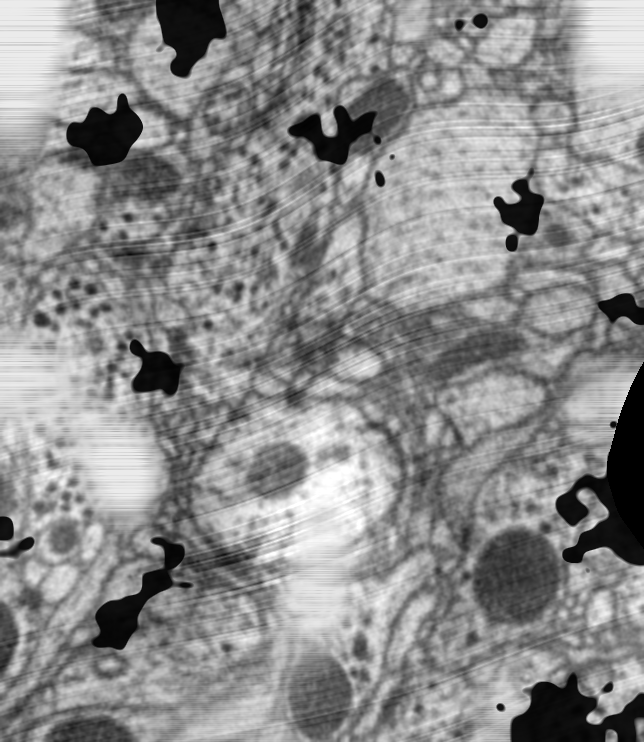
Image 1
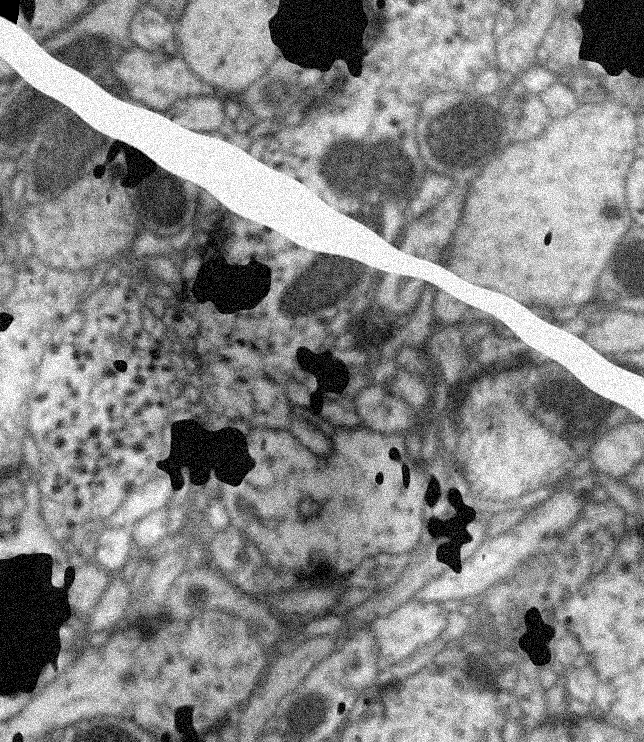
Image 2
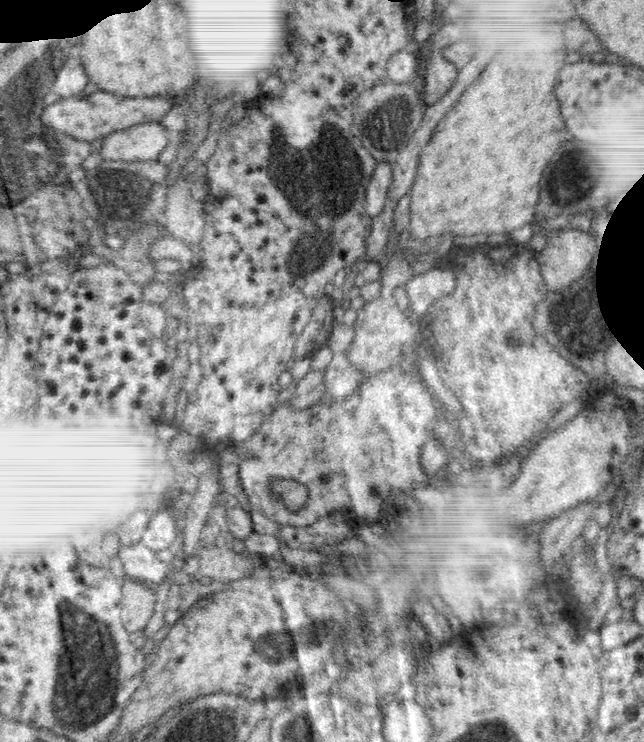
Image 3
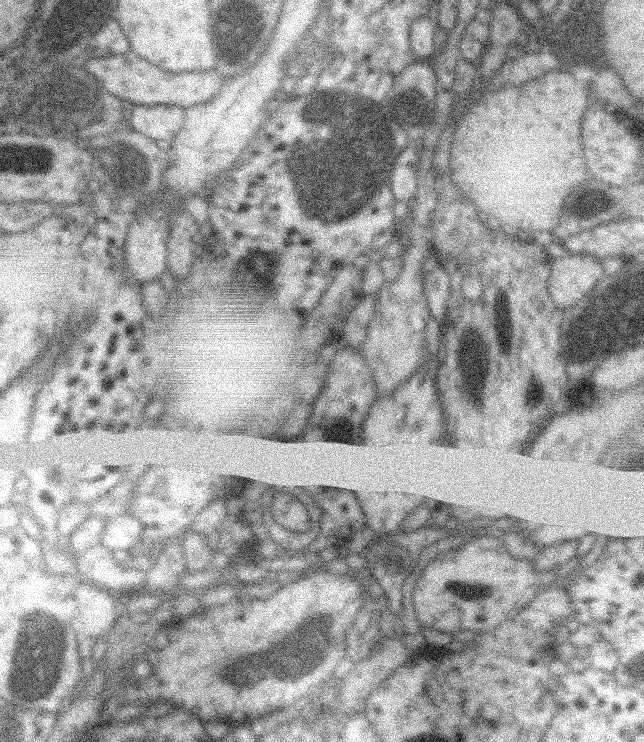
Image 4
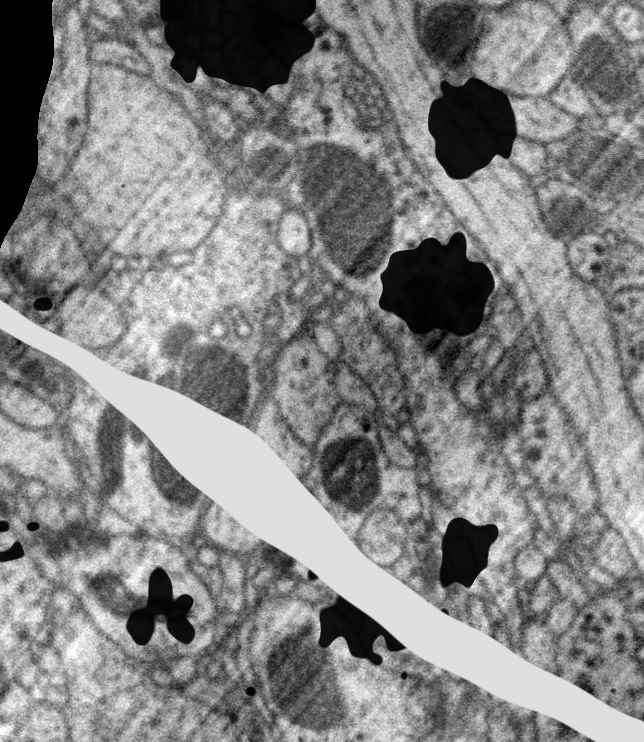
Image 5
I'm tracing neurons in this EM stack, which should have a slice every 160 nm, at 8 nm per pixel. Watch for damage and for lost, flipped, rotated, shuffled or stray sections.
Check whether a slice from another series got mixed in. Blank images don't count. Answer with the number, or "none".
none

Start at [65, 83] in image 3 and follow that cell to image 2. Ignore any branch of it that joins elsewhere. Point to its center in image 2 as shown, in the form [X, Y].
[152, 30]

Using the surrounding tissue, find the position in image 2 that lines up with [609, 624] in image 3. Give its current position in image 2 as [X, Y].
[528, 691]

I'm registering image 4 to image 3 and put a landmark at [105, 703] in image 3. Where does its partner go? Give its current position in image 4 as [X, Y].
[52, 693]

